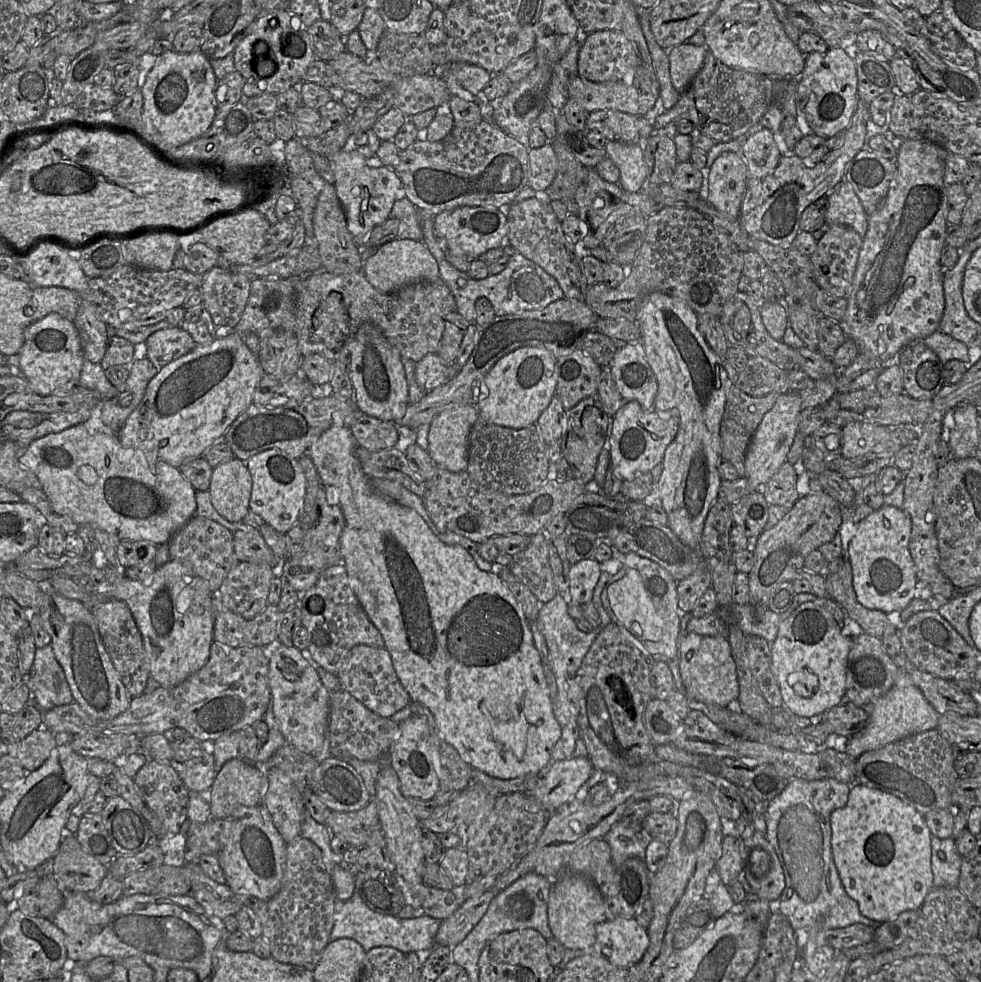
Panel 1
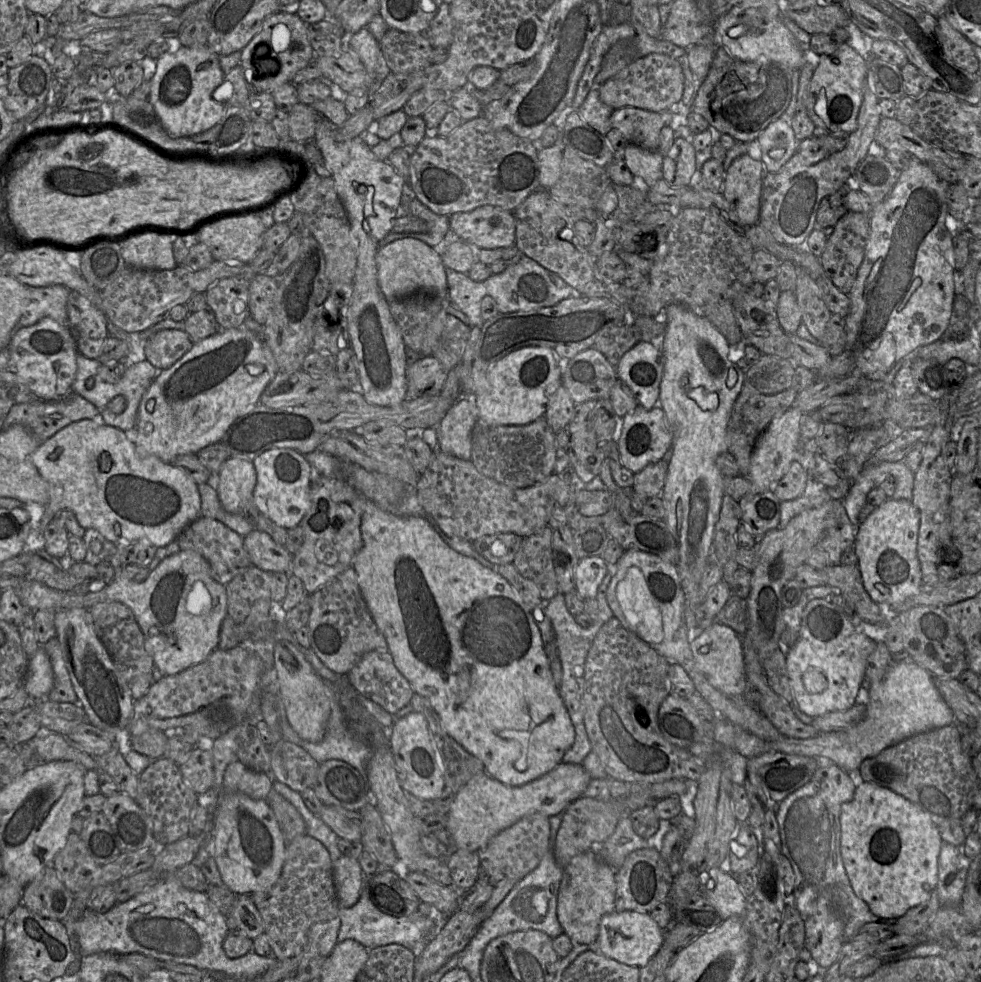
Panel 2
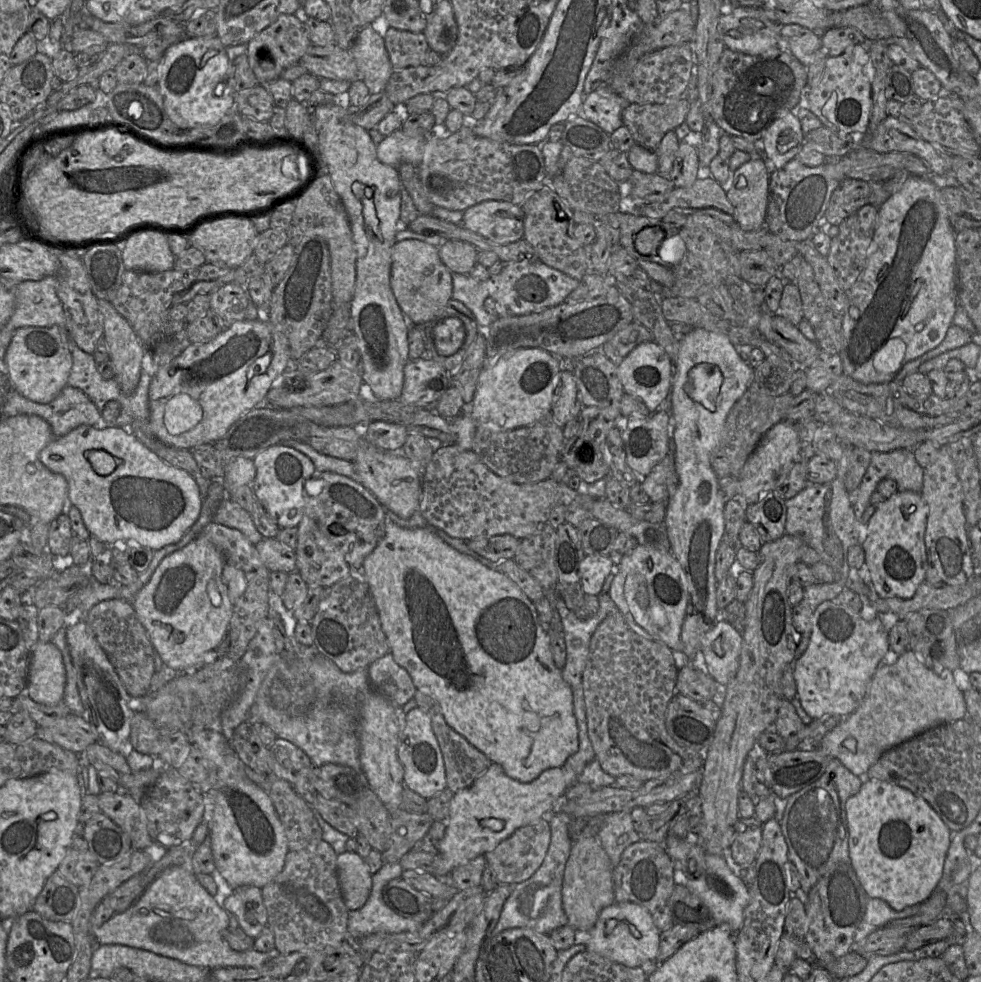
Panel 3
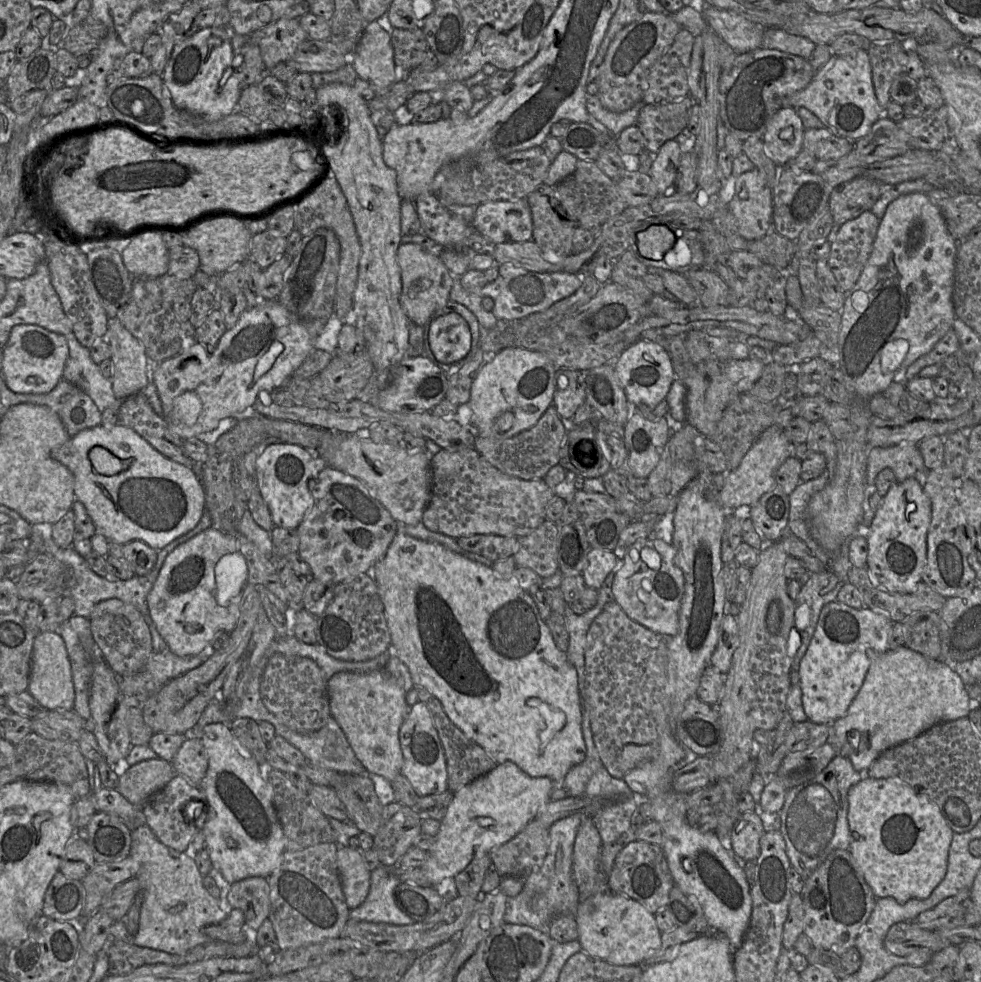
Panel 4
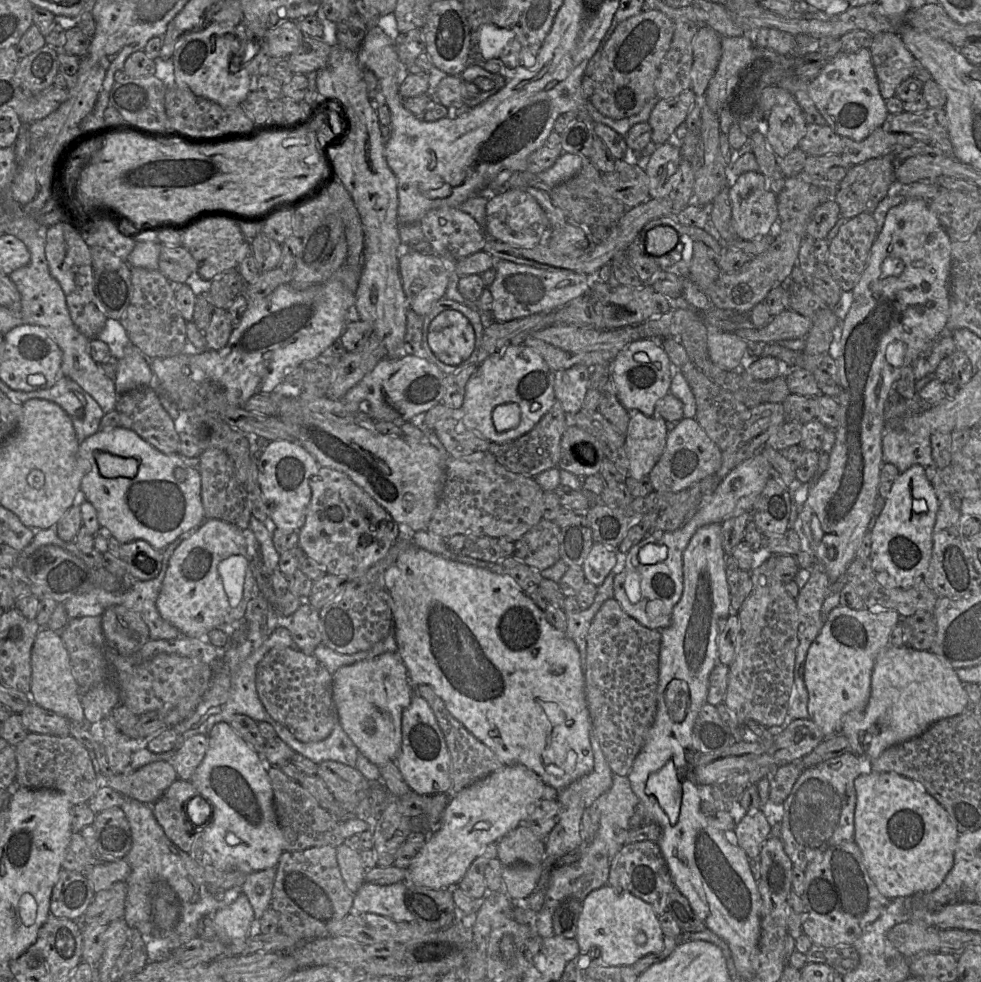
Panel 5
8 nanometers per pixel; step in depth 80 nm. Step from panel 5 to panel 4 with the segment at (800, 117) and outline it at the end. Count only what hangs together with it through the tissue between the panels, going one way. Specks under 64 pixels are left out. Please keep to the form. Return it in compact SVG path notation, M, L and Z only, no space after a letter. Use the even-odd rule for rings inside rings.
M783 106L780 108L770 119L762 138L768 156L779 167L786 166L787 162L802 150L805 130L795 108L791 106Z

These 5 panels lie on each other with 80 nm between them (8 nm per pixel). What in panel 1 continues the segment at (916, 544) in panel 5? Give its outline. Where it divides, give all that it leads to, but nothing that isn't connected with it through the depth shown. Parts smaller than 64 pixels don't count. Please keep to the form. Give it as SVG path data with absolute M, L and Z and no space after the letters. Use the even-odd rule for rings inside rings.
M883 505L860 522L848 546L853 588L864 607L884 613L902 611L917 597L920 583L911 557L911 519L902 509Z

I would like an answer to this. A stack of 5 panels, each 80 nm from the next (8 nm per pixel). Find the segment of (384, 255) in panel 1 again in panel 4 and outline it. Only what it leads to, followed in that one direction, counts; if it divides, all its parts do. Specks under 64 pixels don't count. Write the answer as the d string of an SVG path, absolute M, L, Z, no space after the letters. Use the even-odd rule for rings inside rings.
M401 243L397 251L397 261L401 270L401 305L412 323L424 326L432 315L450 300L454 276L438 253L429 252L415 243Z

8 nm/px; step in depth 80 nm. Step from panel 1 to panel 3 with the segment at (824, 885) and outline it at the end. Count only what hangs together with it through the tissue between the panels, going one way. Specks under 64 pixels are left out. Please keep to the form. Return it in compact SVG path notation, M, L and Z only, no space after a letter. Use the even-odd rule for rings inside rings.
M830 758L824 773L816 781L787 797L780 825L788 847L788 859L799 872L804 895L833 865L850 863L845 804L861 785L858 776L838 759ZM868 896L865 914L855 933L854 942L856 945L859 945L862 941L865 941L871 933L887 926L891 921L916 915L919 908L920 904L915 904L901 911L896 911L892 909L887 902Z

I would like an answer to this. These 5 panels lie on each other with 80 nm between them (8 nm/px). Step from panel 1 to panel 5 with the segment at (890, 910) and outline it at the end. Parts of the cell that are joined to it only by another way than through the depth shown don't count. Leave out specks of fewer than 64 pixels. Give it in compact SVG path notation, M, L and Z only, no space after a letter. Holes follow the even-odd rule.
M874 772L869 774L861 774L854 781L856 791L856 806L854 812L854 842L861 850L864 865L867 869L869 877L876 885L879 892L886 898L892 900L895 898L912 898L915 894L924 894L934 891L942 883L943 879L949 873L953 866L954 851L959 836L959 832L951 821L949 814L945 808L928 792L924 790L914 780L901 776L895 772Z

